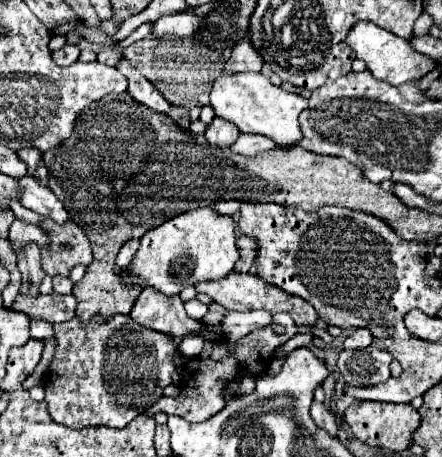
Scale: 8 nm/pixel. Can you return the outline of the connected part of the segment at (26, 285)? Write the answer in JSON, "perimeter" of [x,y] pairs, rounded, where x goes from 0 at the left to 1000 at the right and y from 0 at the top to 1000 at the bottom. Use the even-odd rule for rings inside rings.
{"perimeter":[[[63,530],[54,534],[54,543],[36,543],[36,560],[41,560],[41,591],[50,600],[50,626],[45,639],[50,648],[68,648],[68,652],[86,652],[90,648],[90,617],[104,604],[95,582],[90,582],[90,543],[81,530]]]}

